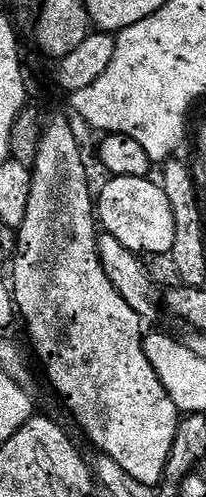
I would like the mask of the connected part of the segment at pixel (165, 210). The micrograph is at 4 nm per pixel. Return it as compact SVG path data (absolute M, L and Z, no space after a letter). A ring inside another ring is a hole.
M110 177L97 194L97 215L102 229L138 256L170 254L175 244L175 216L161 186L141 177Z

